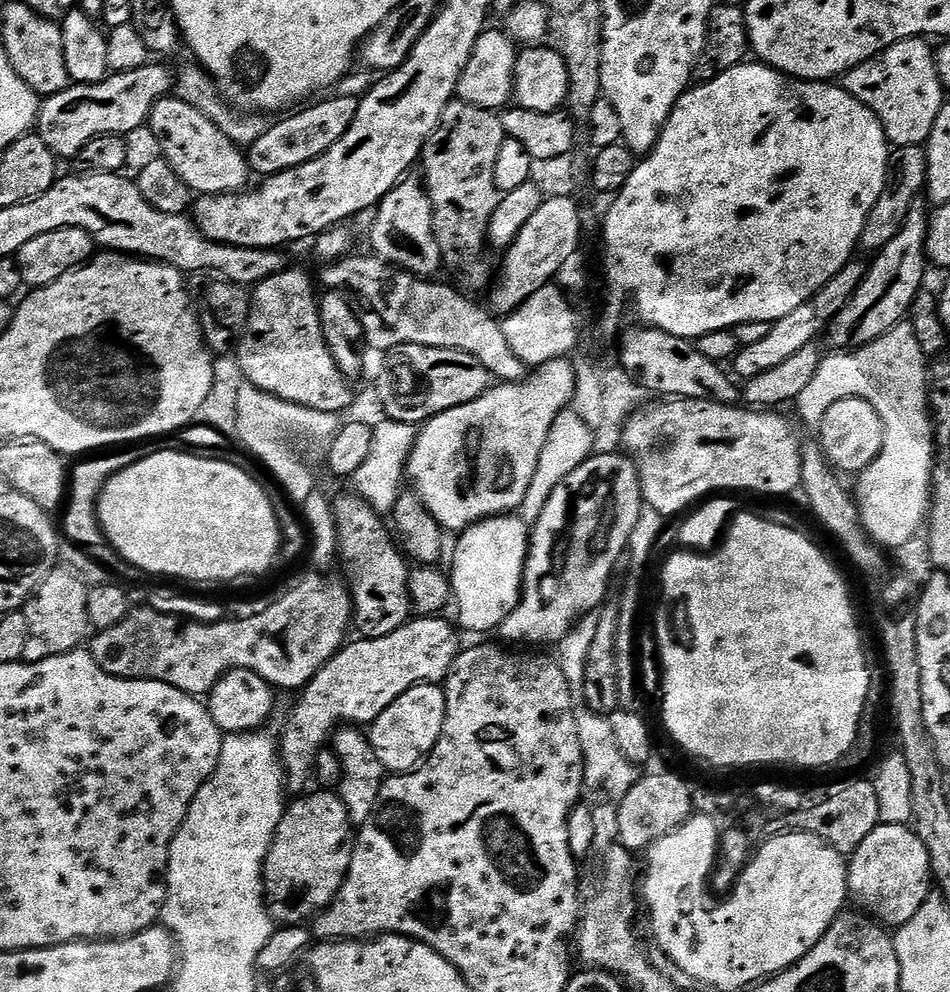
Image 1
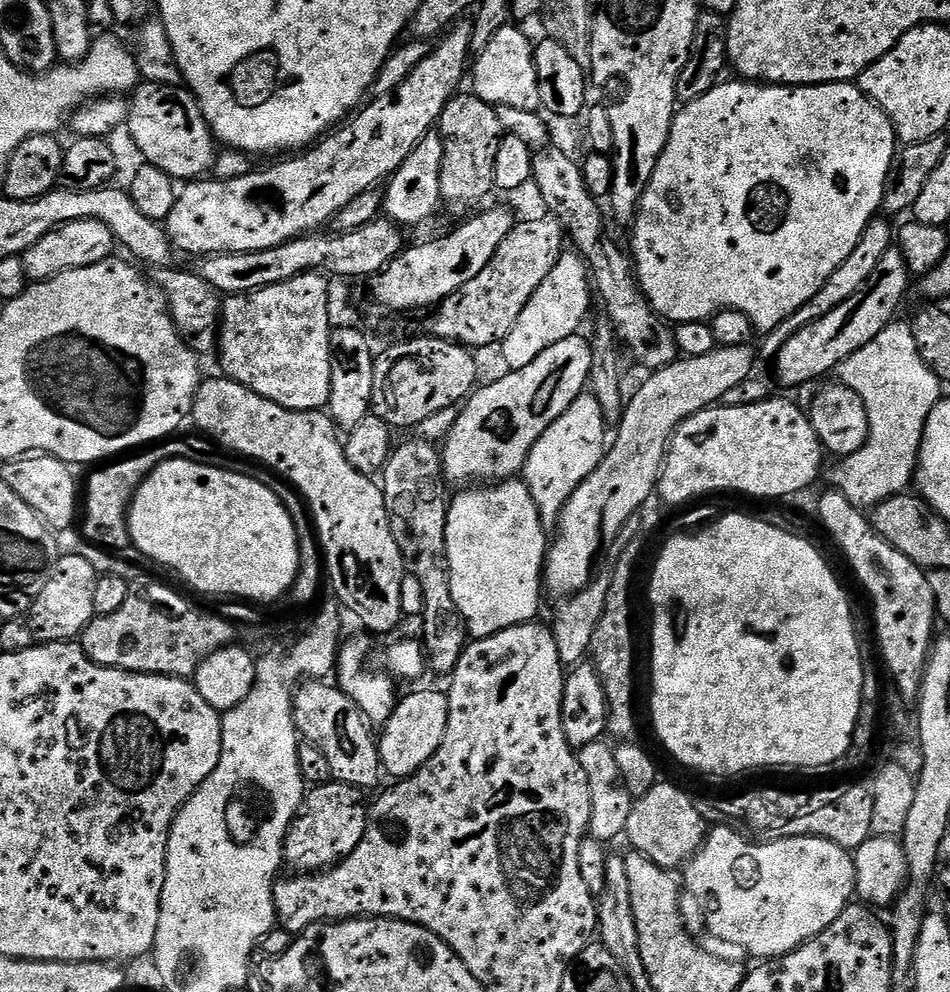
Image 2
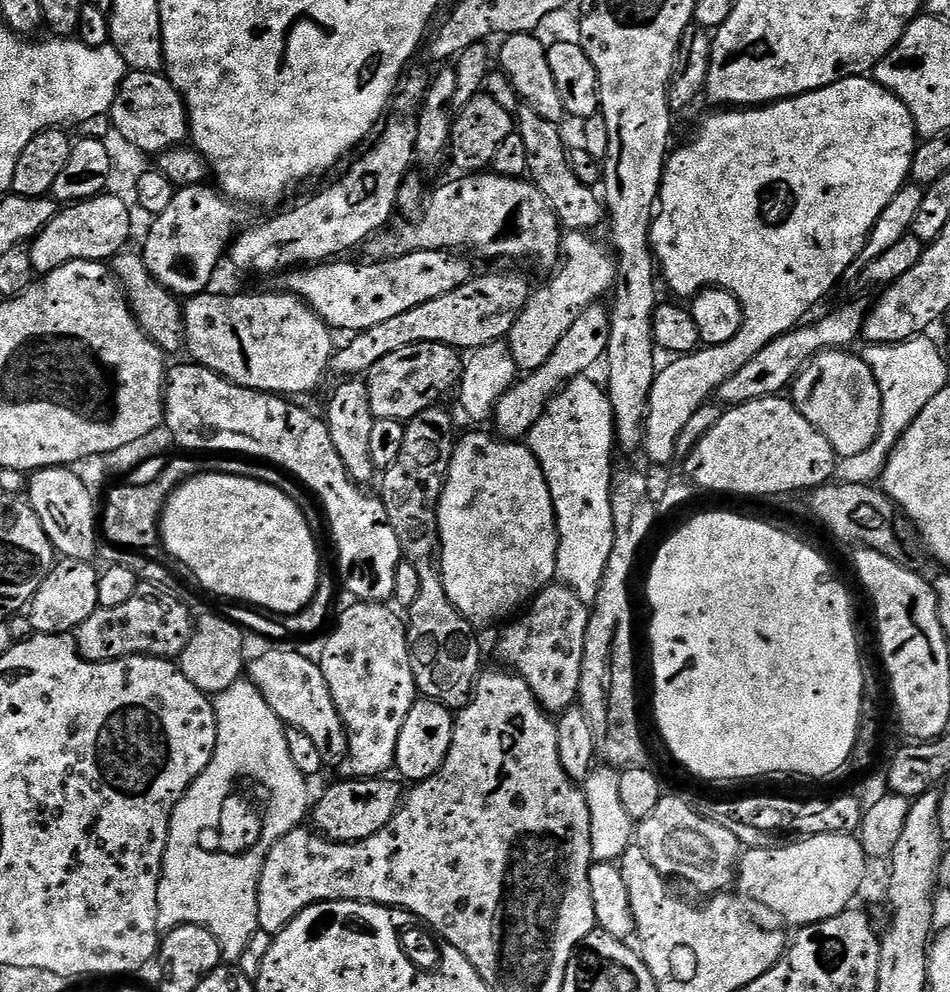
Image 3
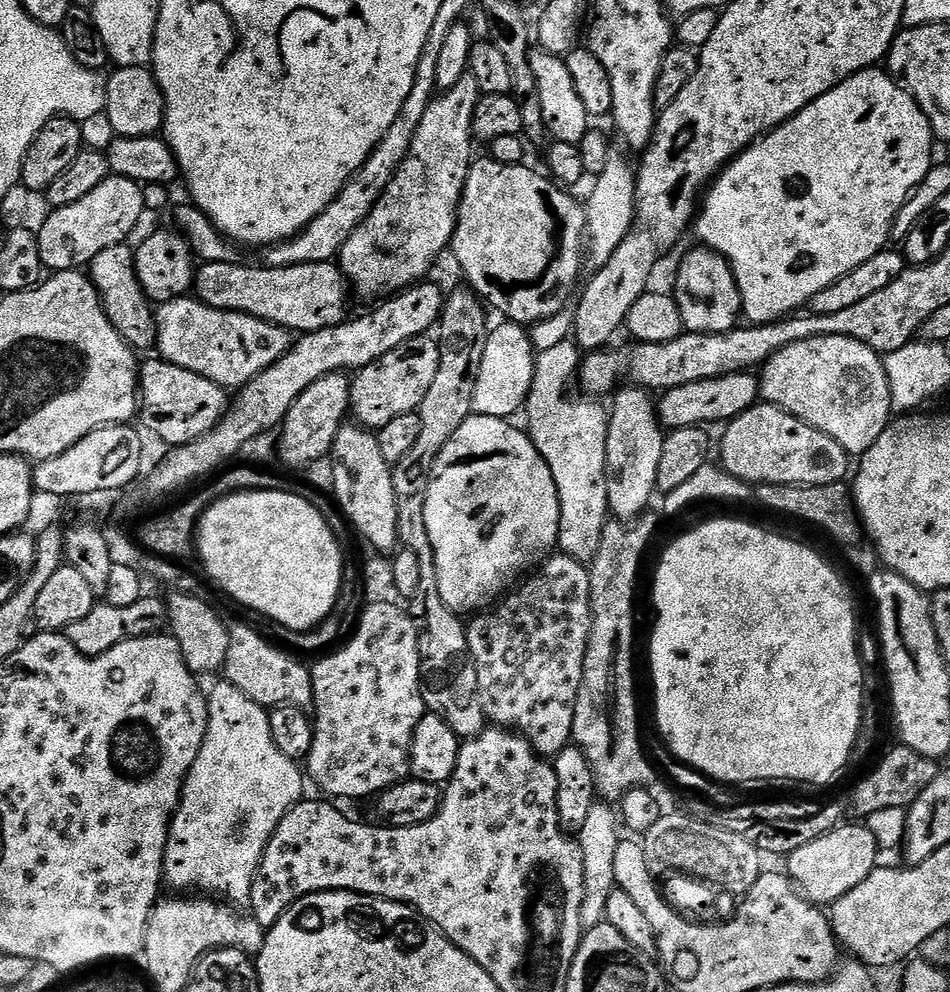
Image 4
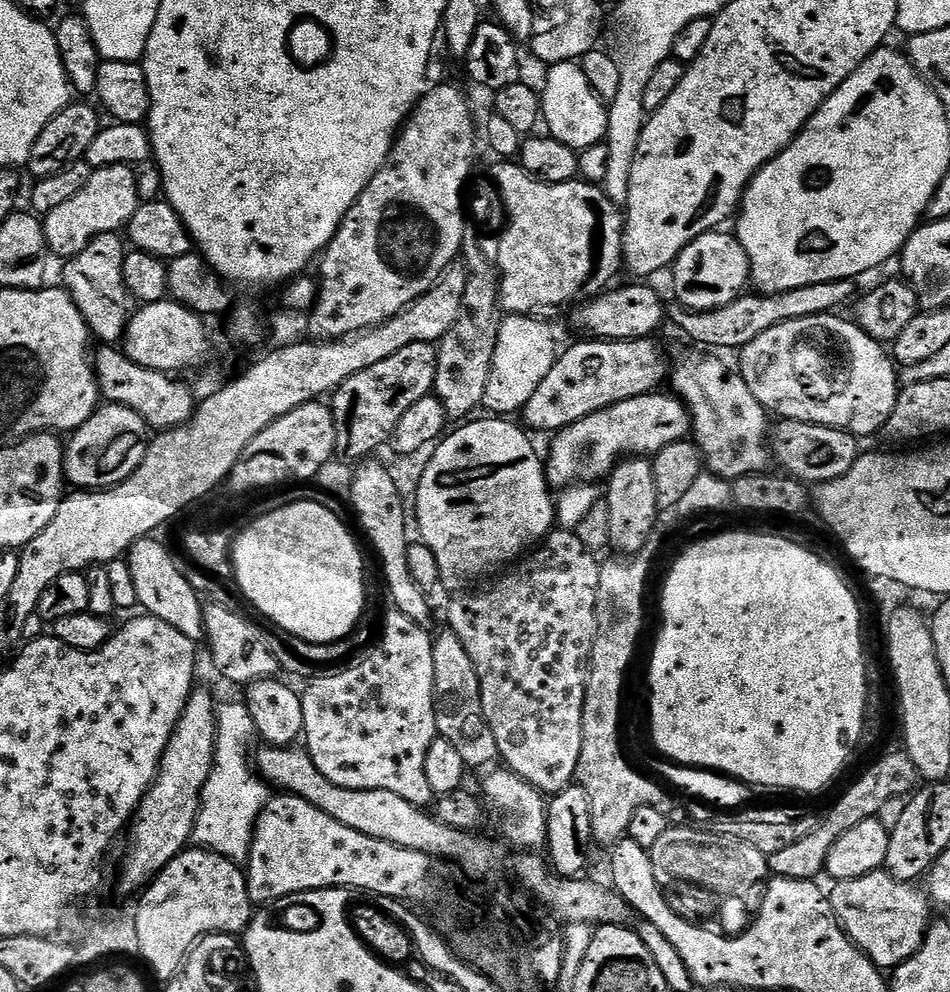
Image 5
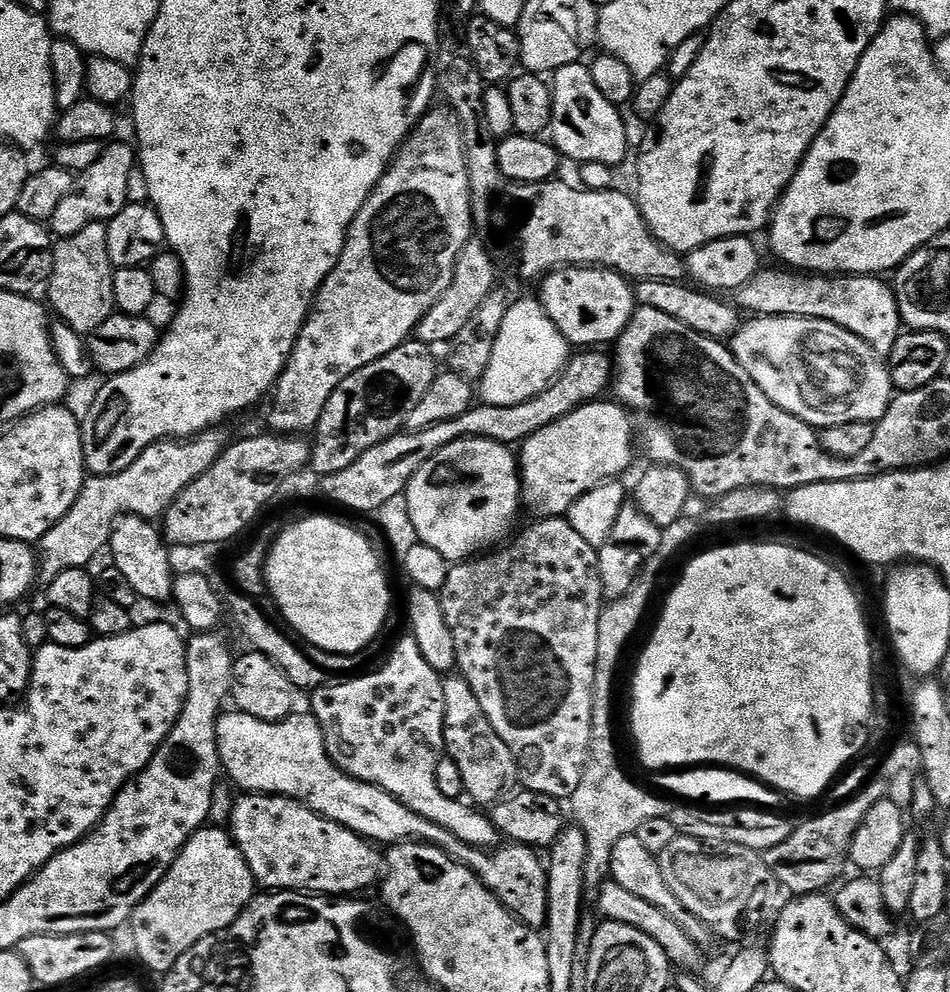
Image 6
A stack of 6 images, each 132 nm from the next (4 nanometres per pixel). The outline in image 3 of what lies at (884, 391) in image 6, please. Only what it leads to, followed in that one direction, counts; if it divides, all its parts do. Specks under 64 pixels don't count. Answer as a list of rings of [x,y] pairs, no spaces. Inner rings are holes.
[[[852,350],[819,352],[805,364],[790,385],[790,399],[802,418],[830,442],[837,457],[857,456],[878,438],[882,422],[882,394],[863,355]]]

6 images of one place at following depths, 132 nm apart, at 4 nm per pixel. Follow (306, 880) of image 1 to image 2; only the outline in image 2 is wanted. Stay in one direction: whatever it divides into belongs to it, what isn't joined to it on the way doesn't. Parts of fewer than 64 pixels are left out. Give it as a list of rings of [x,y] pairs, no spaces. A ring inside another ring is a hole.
[[[329,782],[309,787],[304,793],[304,801],[292,819],[292,825],[284,839],[284,864],[292,867],[291,871],[296,874],[315,874],[330,868],[335,868],[340,861],[345,860],[351,852],[362,842],[368,825],[369,805],[364,804],[365,793],[361,789],[342,784]]]

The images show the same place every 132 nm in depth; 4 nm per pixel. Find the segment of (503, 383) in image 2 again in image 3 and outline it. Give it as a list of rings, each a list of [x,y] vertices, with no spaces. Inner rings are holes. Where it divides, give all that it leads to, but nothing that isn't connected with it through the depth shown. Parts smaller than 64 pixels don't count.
[[[603,303],[592,304],[586,311],[570,326],[570,331],[554,346],[550,358],[538,366],[538,370],[527,373],[523,378],[517,379],[500,401],[496,403],[494,421],[496,420],[495,431],[503,439],[509,442],[519,441],[527,437],[529,430],[538,422],[538,418],[549,404],[553,396],[569,384],[575,376],[583,376],[596,363],[605,359],[610,342],[610,312]],[[604,307],[604,308],[603,308]],[[500,431],[500,432],[499,432]]]

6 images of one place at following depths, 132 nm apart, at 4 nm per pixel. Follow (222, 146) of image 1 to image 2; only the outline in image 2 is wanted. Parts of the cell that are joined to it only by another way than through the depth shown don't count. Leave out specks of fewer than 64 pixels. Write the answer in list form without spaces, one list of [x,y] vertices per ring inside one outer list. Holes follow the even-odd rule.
[[[137,83],[130,96],[126,132],[132,135],[143,159],[177,182],[207,177],[218,151],[212,128],[202,114],[199,102],[187,87],[174,84]]]

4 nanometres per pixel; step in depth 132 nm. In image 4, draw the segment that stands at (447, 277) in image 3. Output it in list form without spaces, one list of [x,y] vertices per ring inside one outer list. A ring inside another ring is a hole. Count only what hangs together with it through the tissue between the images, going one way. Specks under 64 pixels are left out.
[[[310,262],[309,264],[295,264],[294,266],[282,266],[281,268],[265,268],[263,266],[255,268],[252,264],[244,263],[201,263],[194,272],[195,299],[211,308],[226,310],[227,312],[241,312],[247,316],[277,324],[278,327],[286,328],[292,334],[303,334],[329,328],[335,324],[342,324],[349,315],[350,285],[348,279],[344,277],[344,273],[340,271],[339,263]]]

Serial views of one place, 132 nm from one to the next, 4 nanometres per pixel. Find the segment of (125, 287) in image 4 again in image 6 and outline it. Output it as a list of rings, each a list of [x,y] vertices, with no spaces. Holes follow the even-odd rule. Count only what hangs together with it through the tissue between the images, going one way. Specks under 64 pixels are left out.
[[[107,223],[91,224],[73,236],[65,236],[55,245],[52,277],[48,279],[46,293],[51,311],[63,323],[81,334],[90,334],[116,312],[114,302],[114,271],[106,254]]]

